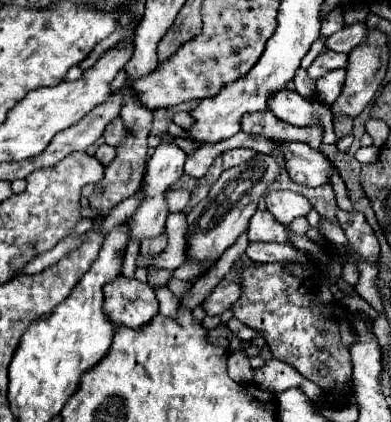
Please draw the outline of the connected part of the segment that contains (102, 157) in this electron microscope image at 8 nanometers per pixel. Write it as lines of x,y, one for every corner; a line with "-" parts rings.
103,143
103,145
99,145
99,147
97,147
95,157
97,157
103,165
109,165
109,163
113,161
113,157
115,157
115,147
111,147
111,145

